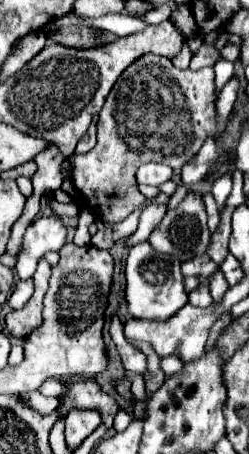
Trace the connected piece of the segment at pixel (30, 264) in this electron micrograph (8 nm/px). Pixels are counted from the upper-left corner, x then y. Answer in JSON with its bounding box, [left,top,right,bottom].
[16,215,66,279]

